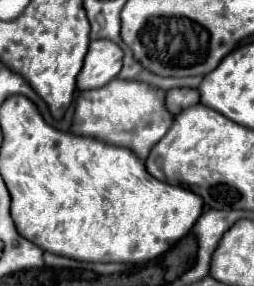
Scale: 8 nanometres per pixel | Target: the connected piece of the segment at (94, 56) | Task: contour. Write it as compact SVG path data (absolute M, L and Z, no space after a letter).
M108 39L92 41L84 57L84 67L78 75L76 85L80 91L98 89L106 85L110 79L114 79L120 67L122 67L122 49L116 43Z

